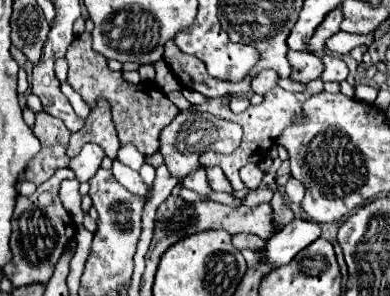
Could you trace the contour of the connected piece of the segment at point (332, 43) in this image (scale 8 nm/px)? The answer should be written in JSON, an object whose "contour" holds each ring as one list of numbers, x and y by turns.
{"contour":[[339,31,325,41,325,49,329,49,331,53,337,53,337,55,347,55,353,47,371,45,371,43,373,43,373,33,371,35,355,35,355,33]]}

